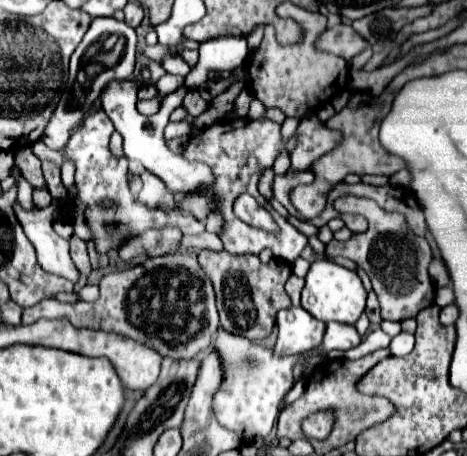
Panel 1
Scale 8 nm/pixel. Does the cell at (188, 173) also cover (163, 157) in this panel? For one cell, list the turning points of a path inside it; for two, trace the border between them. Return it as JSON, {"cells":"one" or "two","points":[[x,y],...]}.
{"cells":"one","points":[[175,167]]}

